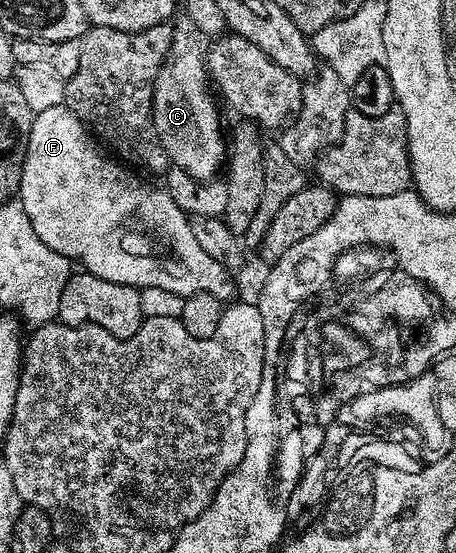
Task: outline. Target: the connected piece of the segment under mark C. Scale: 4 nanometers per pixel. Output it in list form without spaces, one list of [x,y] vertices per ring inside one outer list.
[[[188,16],[179,18],[173,26],[169,51],[153,82],[153,127],[165,155],[176,169],[190,174],[196,182],[210,183],[218,177],[217,169],[220,166],[222,169],[226,161],[227,138],[221,135],[221,118],[213,103],[202,35]]]

